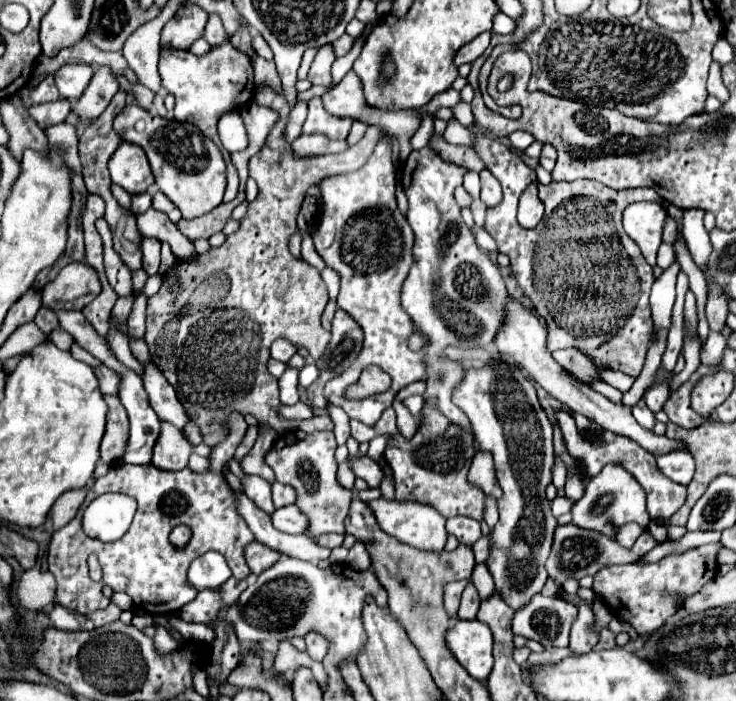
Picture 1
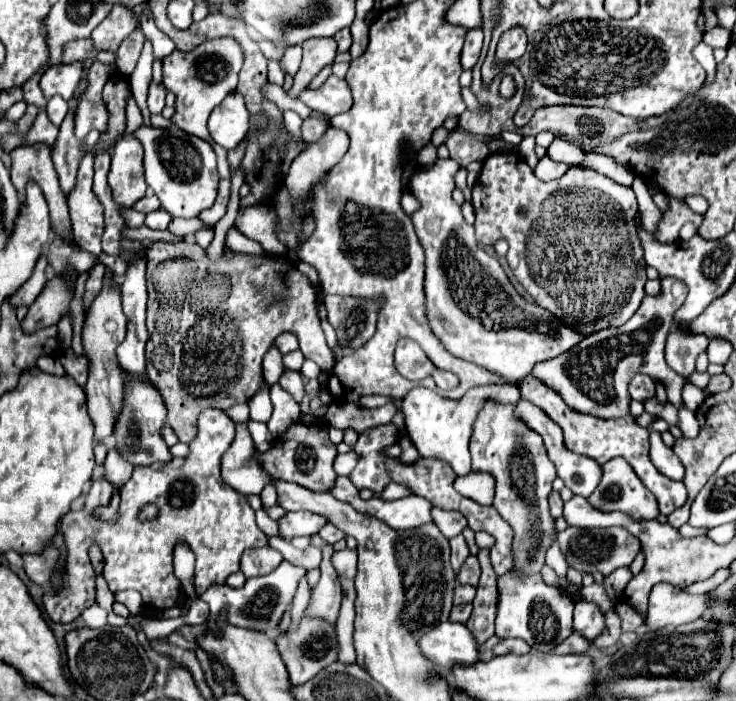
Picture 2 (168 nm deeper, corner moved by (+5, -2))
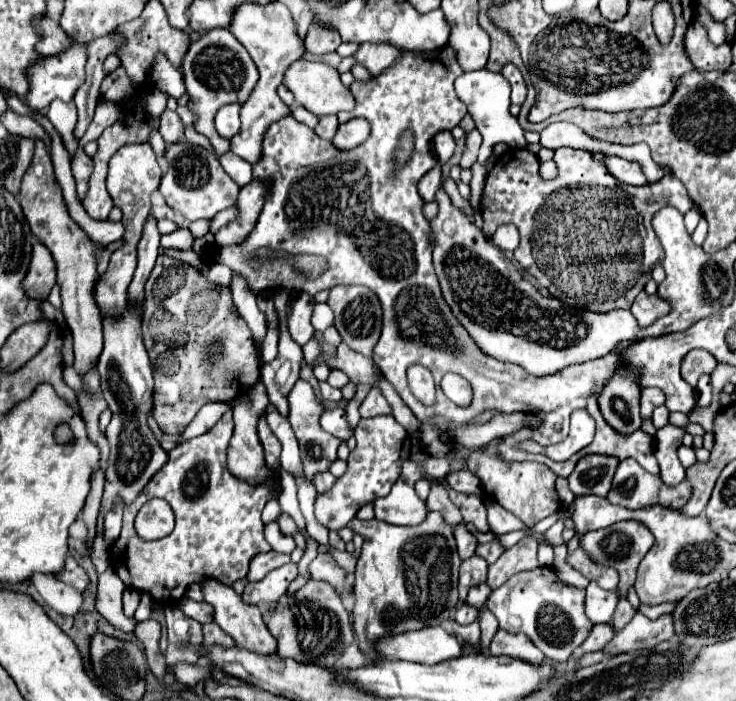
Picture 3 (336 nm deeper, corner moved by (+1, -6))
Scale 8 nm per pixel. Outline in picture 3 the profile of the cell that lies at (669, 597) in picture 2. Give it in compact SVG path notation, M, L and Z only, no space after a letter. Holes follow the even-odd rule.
M636 613L634 619L614 635L610 645L604 647L606 655L616 655L616 653L628 653L628 651L638 651L646 647L654 647L656 643L662 643L666 639L674 637L674 623L672 623L672 613L658 617L656 621L650 621L648 617Z

